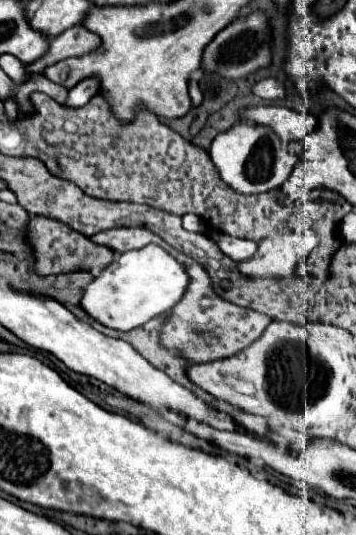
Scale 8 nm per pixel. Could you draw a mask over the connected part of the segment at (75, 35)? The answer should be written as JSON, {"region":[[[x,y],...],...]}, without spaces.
{"region":[[[79,23],[79,25],[63,31],[55,39],[51,39],[49,51],[35,63],[27,65],[27,75],[43,73],[43,69],[47,65],[51,65],[53,61],[61,61],[67,57],[81,57],[91,51],[97,51],[99,47],[101,47],[101,39],[97,39],[97,35],[93,31],[89,31],[87,27],[83,27],[83,23]]]}

